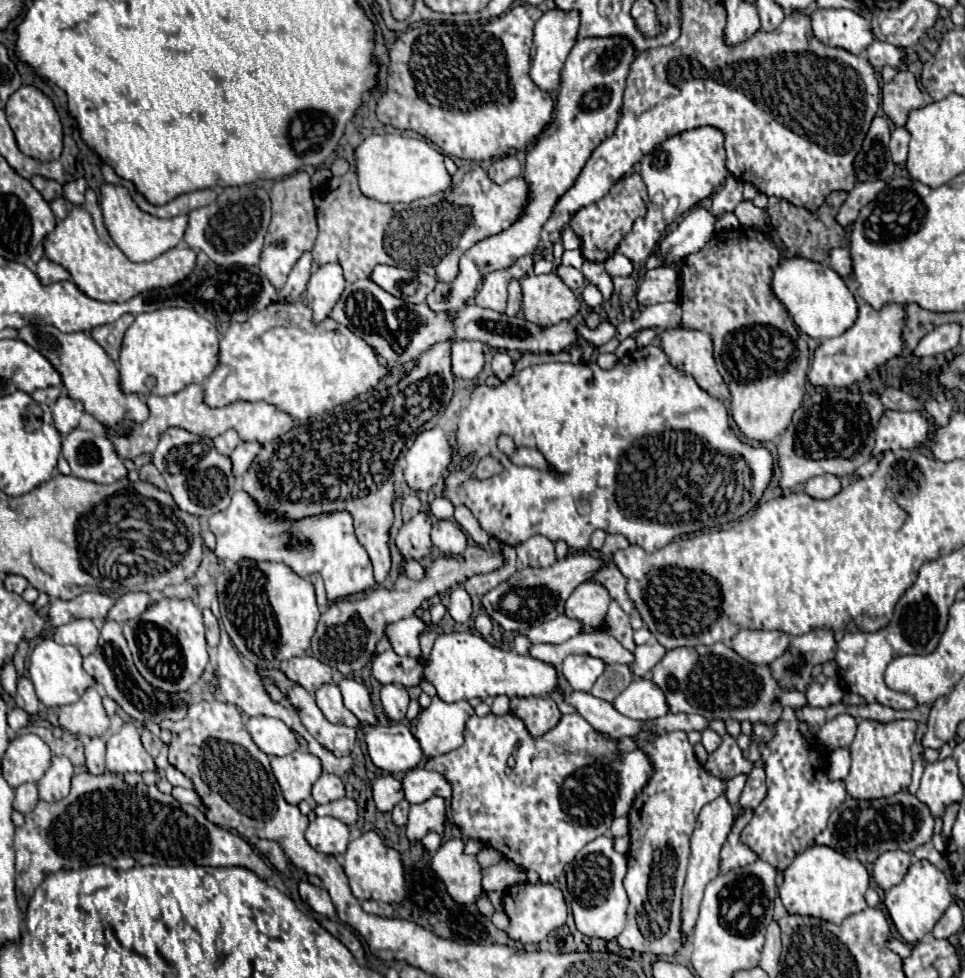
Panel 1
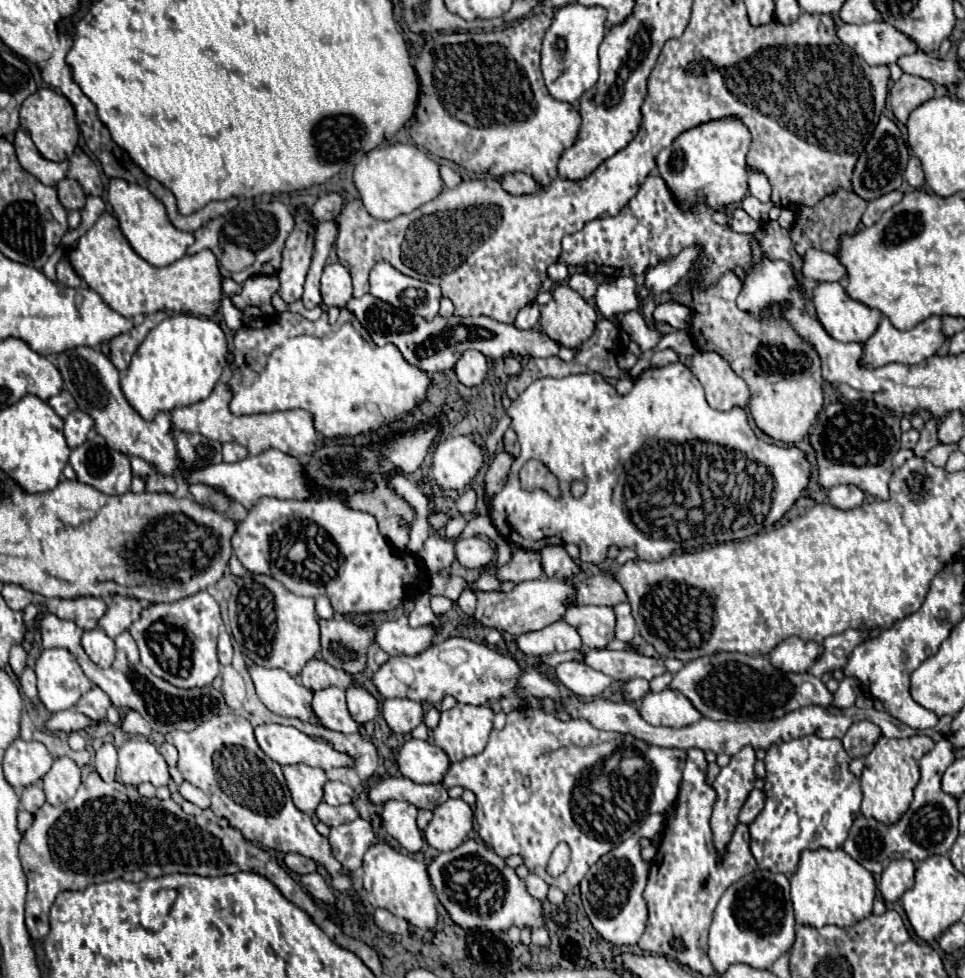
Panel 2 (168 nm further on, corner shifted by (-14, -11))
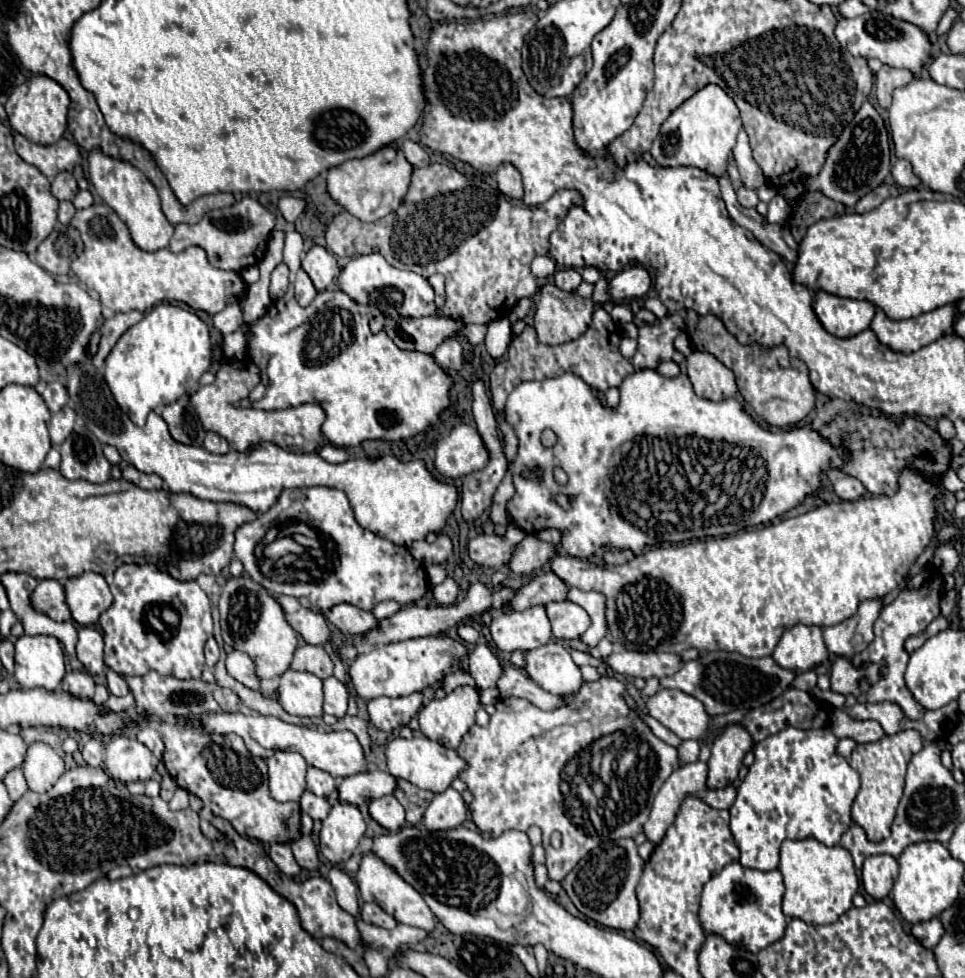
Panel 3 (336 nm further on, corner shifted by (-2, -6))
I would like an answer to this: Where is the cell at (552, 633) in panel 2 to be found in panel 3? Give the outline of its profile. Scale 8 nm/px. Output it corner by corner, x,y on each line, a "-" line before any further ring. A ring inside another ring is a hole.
530,607
526,611
500,613
490,623
490,635
502,651
528,651
546,645
552,637
552,627
544,607

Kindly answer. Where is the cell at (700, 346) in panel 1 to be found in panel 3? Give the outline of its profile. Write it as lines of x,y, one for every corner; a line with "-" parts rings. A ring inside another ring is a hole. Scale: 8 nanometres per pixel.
694,351
686,357
686,367
698,397
710,401
724,401
736,395
738,389
734,373
728,367
724,367
714,355
706,351

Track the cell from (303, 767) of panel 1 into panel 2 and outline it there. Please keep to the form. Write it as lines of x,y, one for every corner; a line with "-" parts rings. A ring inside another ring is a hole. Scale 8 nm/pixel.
292,764
292,766
284,766
282,770
296,808
306,814
312,814
322,802
322,788
328,782
322,768

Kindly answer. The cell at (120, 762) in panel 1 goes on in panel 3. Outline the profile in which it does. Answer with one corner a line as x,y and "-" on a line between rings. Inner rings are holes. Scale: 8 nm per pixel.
112,735
104,753
106,771
122,781
148,781
154,773
152,753
146,745
126,735

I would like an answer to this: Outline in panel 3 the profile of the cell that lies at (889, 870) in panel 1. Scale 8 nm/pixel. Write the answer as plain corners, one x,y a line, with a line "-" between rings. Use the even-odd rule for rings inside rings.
872,855
864,859
862,885
870,897
884,899
890,893
896,877
898,861
892,855

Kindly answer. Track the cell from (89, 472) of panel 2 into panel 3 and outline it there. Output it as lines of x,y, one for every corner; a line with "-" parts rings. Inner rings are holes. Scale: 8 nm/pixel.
76,425
72,435
60,445
60,473
66,479
104,483
110,479
110,463
102,453
102,443
86,425

